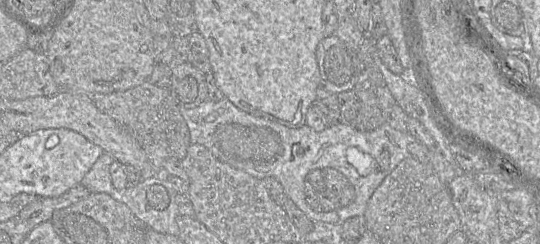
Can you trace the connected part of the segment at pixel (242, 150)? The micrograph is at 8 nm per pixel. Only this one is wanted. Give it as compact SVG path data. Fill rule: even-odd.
M227 98L220 101L206 100L194 108L180 108L186 121L191 142L205 146L217 159L262 180L265 177L276 178L284 188L288 198L303 211L308 218L315 221L341 223L350 217L363 217L368 200L382 183L384 178L405 158L411 156L408 144L415 138L409 132L401 132L388 123L372 131L359 131L344 121L328 125L322 131L315 131L308 125L287 127L276 122L252 116L231 103ZM334 168L344 174L355 188L355 199L348 206L339 206L337 210L323 212L309 206L305 200L304 182L306 175L313 169Z

